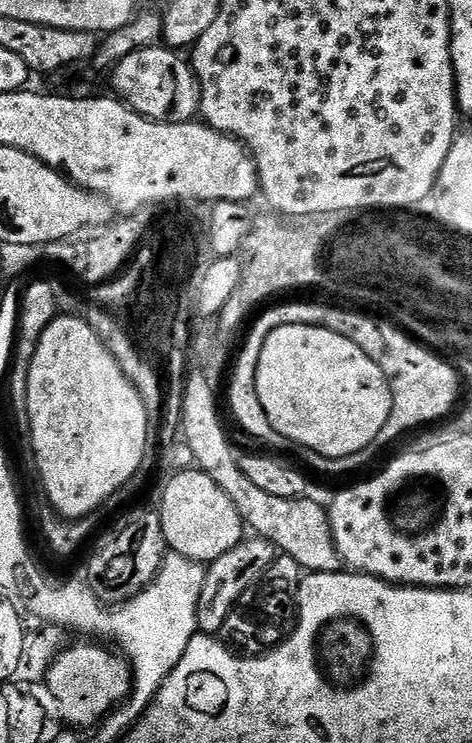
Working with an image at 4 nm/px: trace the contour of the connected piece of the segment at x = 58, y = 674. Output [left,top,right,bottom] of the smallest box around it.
[52,648,128,720]

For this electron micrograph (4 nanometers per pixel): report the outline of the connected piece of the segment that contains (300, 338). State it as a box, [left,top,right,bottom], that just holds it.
[256,324,391,458]

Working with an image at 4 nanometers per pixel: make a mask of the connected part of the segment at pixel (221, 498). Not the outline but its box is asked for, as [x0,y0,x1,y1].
[158,466,246,566]

